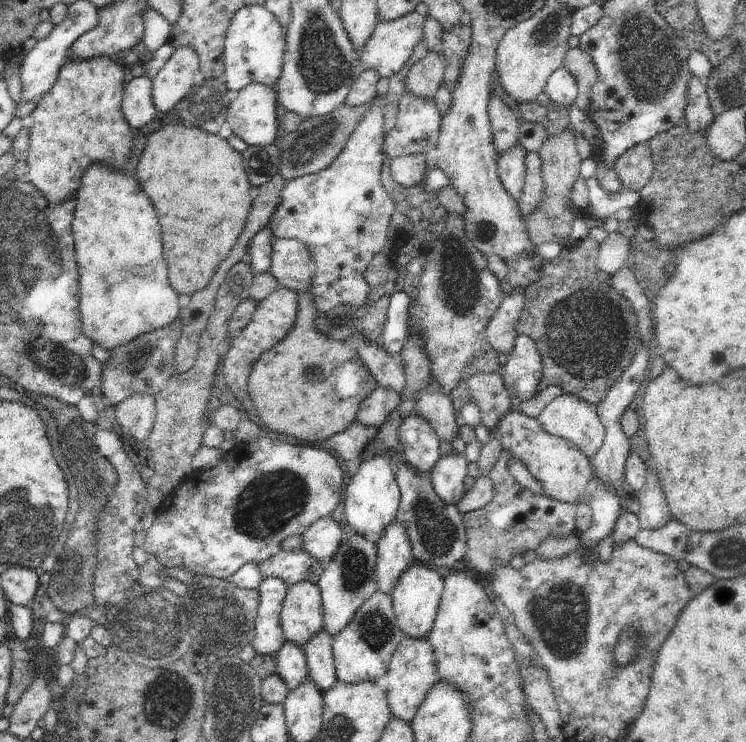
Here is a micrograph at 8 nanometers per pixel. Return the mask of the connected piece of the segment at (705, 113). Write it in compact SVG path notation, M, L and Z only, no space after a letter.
M692 76L688 82L687 104L684 112L687 128L691 134L707 132L715 120L710 108L707 86L698 77Z

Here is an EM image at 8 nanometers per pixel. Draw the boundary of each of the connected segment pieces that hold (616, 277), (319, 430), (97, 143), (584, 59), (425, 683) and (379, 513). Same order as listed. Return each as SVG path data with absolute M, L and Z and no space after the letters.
M623 267L612 275L610 282L612 288L619 295L622 295L638 308L638 322L640 322L640 328L642 328L642 344L648 346L650 334L652 334L652 330L648 328L650 326L652 310L648 310L648 306L651 308L652 304L644 296L644 292L641 290L635 275L627 267Z
M310 289L300 292L298 300L298 315L292 330L286 334L286 338L258 358L249 377L248 391L254 404L253 410L266 429L306 442L322 442L344 432L355 422L362 400L376 390L377 383L351 342L328 338L316 330L313 312L317 312L317 309L314 306L314 294Z
M96 56L95 58L90 58L90 60L82 60L82 62L76 62L74 58L68 57L67 62L60 68L54 86L50 88L47 94L37 99L36 107L31 113L34 125L29 130L29 156L26 159L28 172L26 172L21 180L26 183L34 184L52 204L62 204L62 202L66 202L70 196L74 197L74 194L80 189L80 180L82 180L82 176L84 176L84 172L86 172L90 164L98 162L98 164L102 164L102 166L110 166L110 170L122 170L122 168L124 168L124 162L128 160L128 156L130 156L130 152L132 152L132 136L130 136L130 132L133 132L128 122L125 120L124 114L121 112L123 91L129 77L127 71L127 68L116 64L113 60L110 60L108 56Z
M579 47L569 48L563 66L574 76L578 86L579 94L575 106L587 113L590 108L592 88L597 80L597 69L592 58Z
M403 636L396 652L391 658L388 672L381 676L378 683L386 693L389 707L394 719L410 724L426 695L439 681L438 667L432 645L428 639L413 639Z
M378 454L374 458L362 460L356 474L351 476L346 490L346 514L347 524L356 533L370 537L375 541L384 534L387 526L390 526L397 517L401 491L397 484L397 474L391 456Z

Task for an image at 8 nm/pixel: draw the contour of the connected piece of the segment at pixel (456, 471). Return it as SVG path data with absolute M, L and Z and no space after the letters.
M453 451L448 456L441 456L436 462L431 476L434 492L446 505L457 505L465 496L464 478L470 464L462 453Z

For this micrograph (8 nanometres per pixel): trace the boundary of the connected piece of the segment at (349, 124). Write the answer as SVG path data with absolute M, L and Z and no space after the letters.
M374 99L354 108L343 103L338 108L334 108L328 116L303 120L294 132L288 133L277 143L280 152L279 174L288 182L297 177L321 172L330 166L346 146L350 134L360 124L372 102Z

